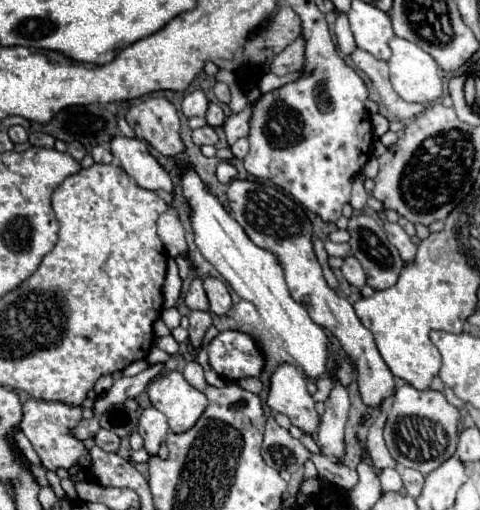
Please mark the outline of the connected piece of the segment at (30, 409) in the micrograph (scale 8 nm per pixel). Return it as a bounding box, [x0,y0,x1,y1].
[22,400,90,470]

